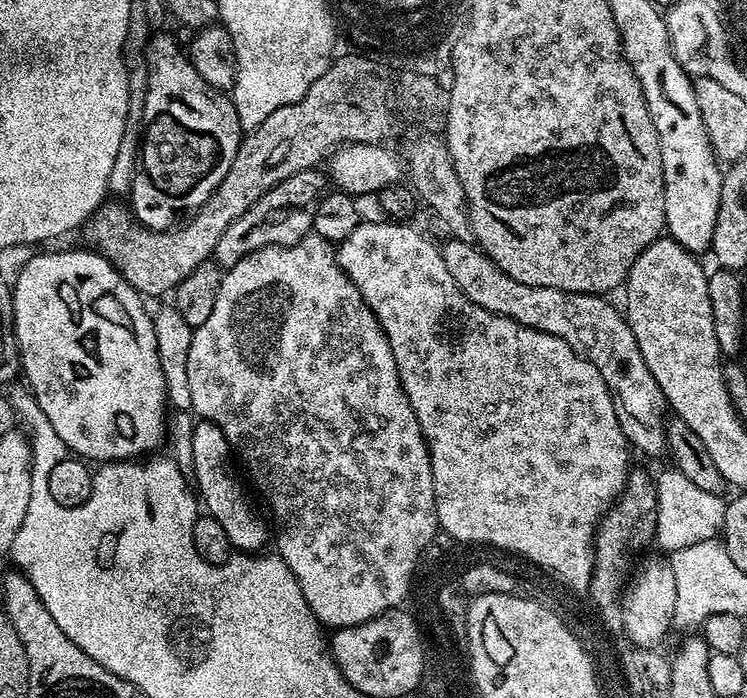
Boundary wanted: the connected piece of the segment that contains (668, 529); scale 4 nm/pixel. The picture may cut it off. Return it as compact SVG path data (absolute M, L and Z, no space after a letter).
M677 470L664 472L655 477L656 497L658 498L658 518L656 519L657 549L671 554L698 542L716 540L724 526L725 501L719 495L694 486L686 475Z

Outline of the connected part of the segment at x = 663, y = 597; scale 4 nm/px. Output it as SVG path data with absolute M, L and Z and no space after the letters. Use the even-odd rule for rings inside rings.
M662 554L660 556L643 557L641 559L641 566L633 571L631 578L620 600L620 620L622 628L630 640L628 641L633 647L639 648L653 648L659 647L667 632L671 631L674 608L677 605L677 591L674 583L674 572L672 568L671 559Z

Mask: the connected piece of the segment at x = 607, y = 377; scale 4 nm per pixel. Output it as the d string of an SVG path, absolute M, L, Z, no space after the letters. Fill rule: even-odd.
M451 238L445 241L440 253L446 262L446 270L450 270L450 278L458 282L458 290L462 290L470 302L482 306L482 310L490 310L495 316L505 316L520 325L562 338L602 374L603 382L612 391L618 426L622 426L622 434L629 445L648 456L664 456L669 451L665 432L665 398L621 311L619 313L605 301L605 297L595 293L573 293L515 282L475 243L467 244Z

